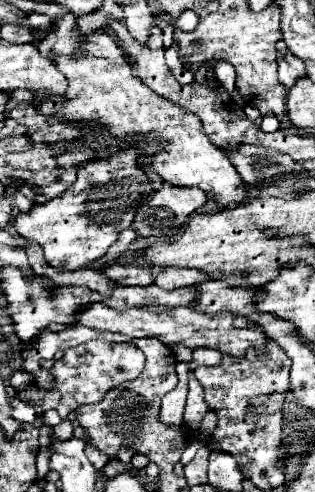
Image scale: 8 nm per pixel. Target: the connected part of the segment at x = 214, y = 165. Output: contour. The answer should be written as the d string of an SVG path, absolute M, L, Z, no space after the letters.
M96 30L84 36L80 58L72 54L52 58L52 62L68 78L68 90L62 94L66 104L58 116L68 121L100 123L114 137L152 136L162 144L162 150L150 158L146 172L156 172L164 178L164 182L176 186L196 186L220 206L240 204L248 198L248 190L242 186L236 168L228 162L228 156L208 140L202 122L182 106L158 96L134 78L120 44L110 34Z

